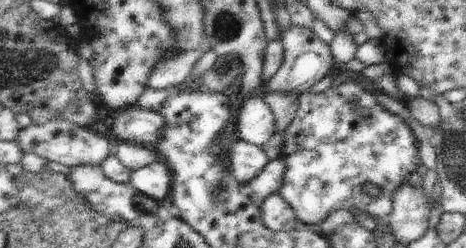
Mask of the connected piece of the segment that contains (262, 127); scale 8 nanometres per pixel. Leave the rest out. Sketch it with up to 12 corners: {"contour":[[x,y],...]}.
{"contour":[[261,94],[245,98],[237,136],[263,148],[275,134],[275,114]]}

